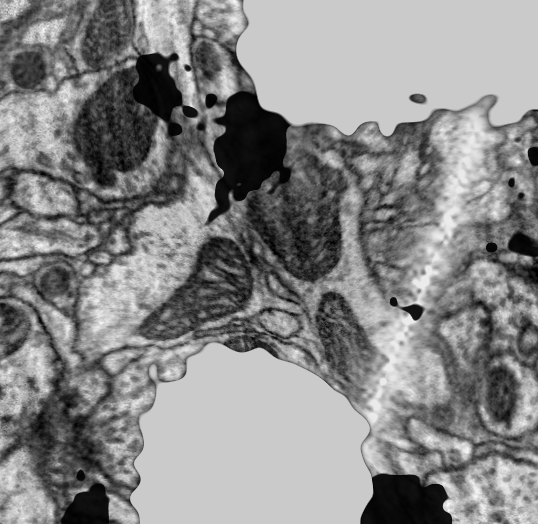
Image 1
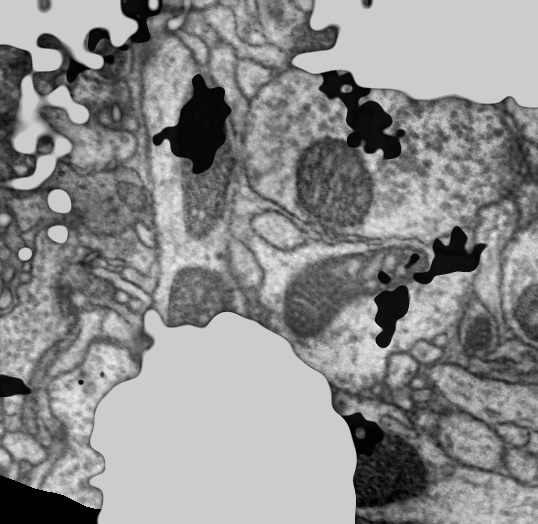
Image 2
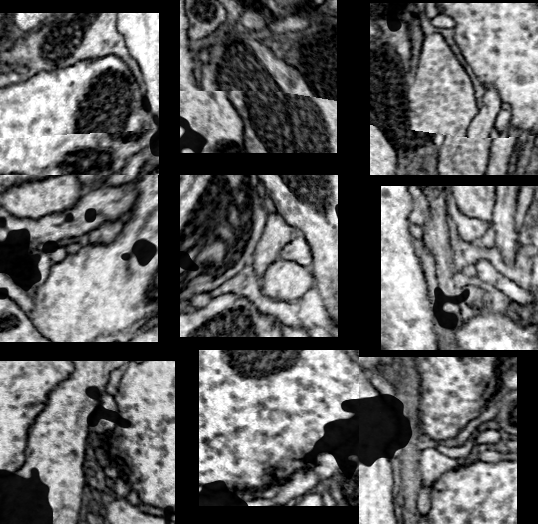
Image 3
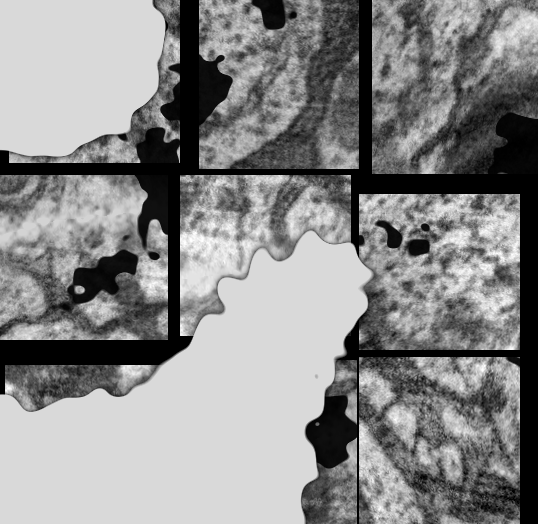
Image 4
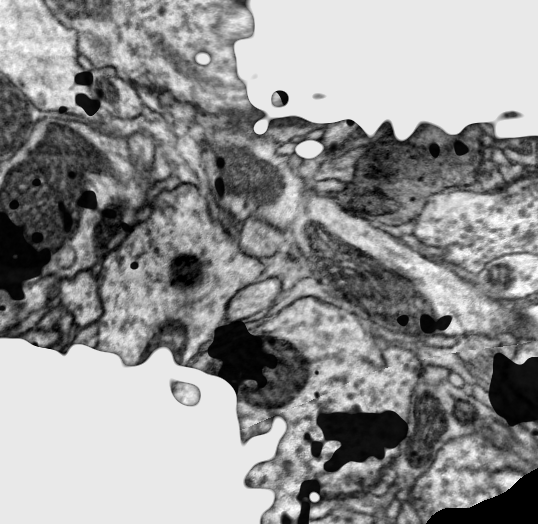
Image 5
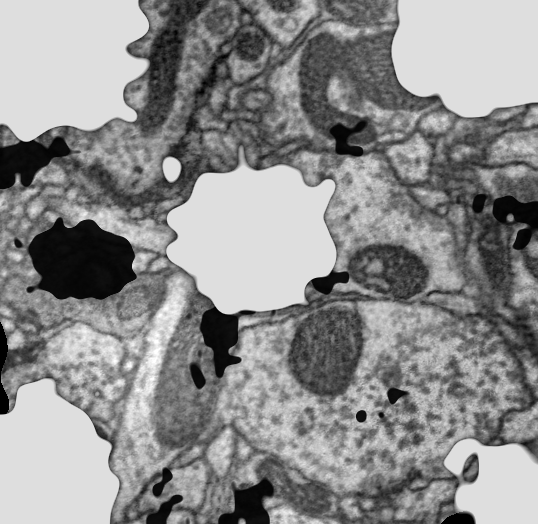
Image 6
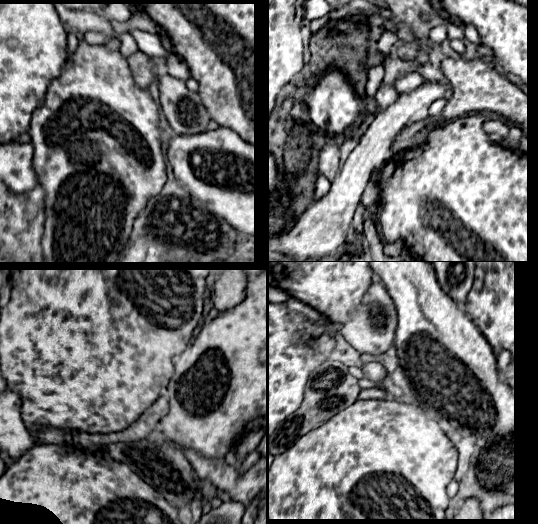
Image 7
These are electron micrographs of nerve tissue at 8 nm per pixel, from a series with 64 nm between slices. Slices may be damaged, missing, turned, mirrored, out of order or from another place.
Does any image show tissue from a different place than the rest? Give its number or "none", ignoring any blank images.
4

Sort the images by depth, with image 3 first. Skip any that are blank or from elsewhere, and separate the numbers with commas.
3, 1, 2, 5, 6, 7

